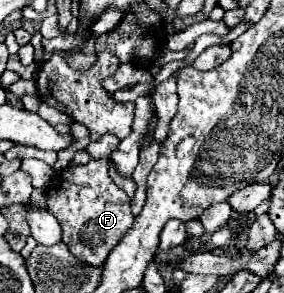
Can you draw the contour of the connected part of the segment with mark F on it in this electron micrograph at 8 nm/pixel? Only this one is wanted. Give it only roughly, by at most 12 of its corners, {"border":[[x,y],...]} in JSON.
{"border":[[109,159],[71,163],[47,189],[63,243],[93,267],[133,227]]}

